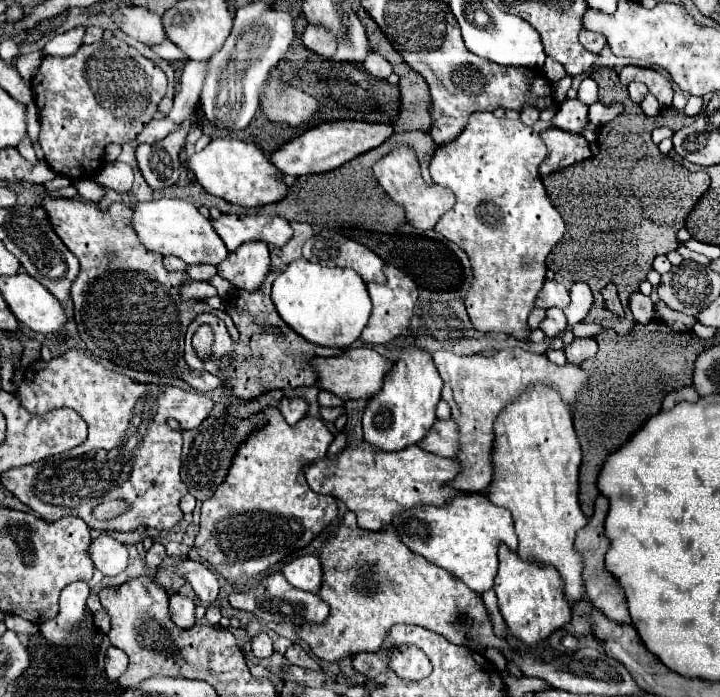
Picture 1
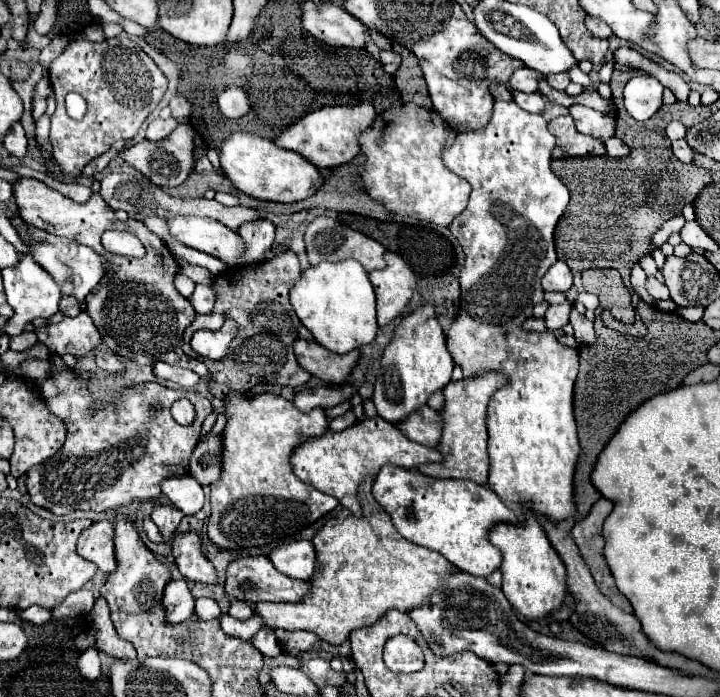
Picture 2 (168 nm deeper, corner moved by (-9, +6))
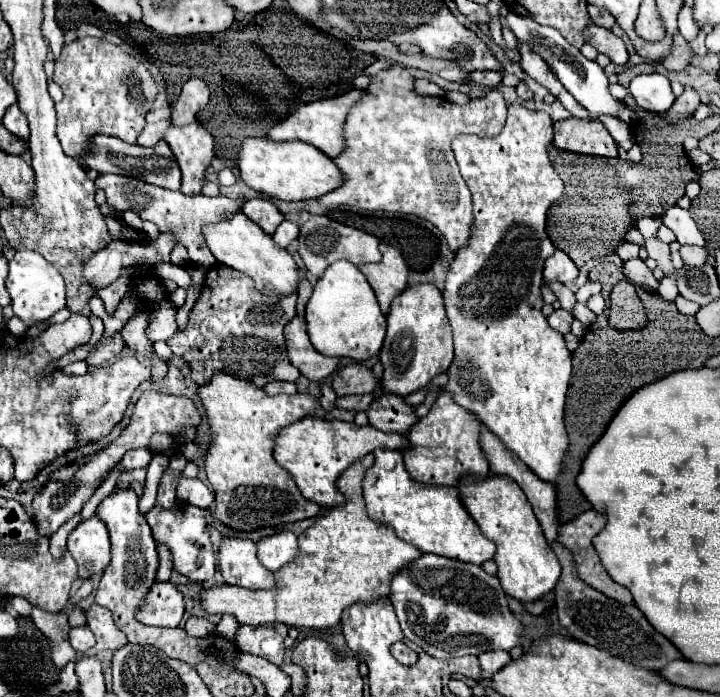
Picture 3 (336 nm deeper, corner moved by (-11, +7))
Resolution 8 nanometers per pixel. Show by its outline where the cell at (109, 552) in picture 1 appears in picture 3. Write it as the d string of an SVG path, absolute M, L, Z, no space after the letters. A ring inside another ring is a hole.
M98 516L80 522L68 536L68 550L78 564L80 578L102 574L110 560L108 528Z

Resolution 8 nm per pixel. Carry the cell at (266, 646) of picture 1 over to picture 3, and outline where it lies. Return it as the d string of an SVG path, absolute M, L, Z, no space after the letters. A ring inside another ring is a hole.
M266 624L266 626L238 626L236 646L240 652L264 656L272 664L282 664L284 658L284 638L288 626L284 624Z

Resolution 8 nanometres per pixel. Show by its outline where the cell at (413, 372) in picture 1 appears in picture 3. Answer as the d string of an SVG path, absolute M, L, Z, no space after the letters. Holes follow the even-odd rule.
M416 284L406 288L392 302L388 314L386 340L380 350L380 362L384 366L382 390L386 394L396 394L406 398L408 394L418 392L428 386L438 374L448 372L448 366L454 360L452 332L444 312L442 294L432 284Z

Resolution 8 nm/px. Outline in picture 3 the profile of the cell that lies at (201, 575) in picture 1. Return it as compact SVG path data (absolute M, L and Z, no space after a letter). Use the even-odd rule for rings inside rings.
M176 502L176 508L172 512L160 512L160 508L152 508L146 514L146 520L152 528L152 534L156 540L168 544L174 560L174 568L186 576L192 582L206 582L214 576L216 572L216 558L214 558L214 548L206 532L206 510L190 506L190 504L180 504Z

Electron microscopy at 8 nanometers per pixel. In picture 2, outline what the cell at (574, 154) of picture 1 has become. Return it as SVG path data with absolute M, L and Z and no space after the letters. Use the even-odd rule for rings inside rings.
M570 115L556 117L548 123L550 133L556 137L556 147L552 157L586 157L586 155L606 155L606 147L600 139L578 133Z

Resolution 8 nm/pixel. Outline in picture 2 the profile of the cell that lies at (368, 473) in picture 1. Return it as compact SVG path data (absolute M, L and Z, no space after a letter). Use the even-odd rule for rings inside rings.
M380 417L364 419L362 423L356 423L338 433L328 429L326 435L306 439L302 445L294 447L290 457L292 471L300 481L312 485L314 489L326 495L336 497L340 505L350 509L356 517L362 517L362 507L356 495L358 483L364 481L366 475L376 477L380 467L386 463L412 469L424 463L434 463L434 461L442 461L442 455L434 447L426 447L410 441L394 425L386 425L386 421L382 421Z

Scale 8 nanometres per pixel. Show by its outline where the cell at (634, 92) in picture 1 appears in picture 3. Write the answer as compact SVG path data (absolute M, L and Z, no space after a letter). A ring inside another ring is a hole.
M640 74L628 86L630 96L636 100L638 108L648 112L666 112L674 104L674 94L670 90L670 80L660 74Z

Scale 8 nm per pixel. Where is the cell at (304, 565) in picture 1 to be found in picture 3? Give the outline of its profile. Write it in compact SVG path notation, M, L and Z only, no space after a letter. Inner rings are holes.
M286 530L262 538L256 546L258 546L258 560L272 572L278 572L286 564L292 564L298 556L298 536Z

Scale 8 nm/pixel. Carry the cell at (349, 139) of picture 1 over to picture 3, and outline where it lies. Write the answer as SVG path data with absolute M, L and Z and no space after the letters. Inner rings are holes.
M352 90L346 92L346 96L336 96L336 98L328 98L328 100L316 100L310 104L300 106L292 116L288 116L286 120L282 120L280 124L276 124L268 136L276 142L286 142L286 140L302 140L308 142L312 146L316 146L320 152L324 152L326 156L330 156L332 160L336 156L340 156L344 152L344 122L346 116L350 112L350 108L362 98L362 90Z

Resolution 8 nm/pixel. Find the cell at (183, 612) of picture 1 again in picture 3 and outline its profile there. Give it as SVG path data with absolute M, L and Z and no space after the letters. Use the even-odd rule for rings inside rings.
M156 582L136 618L148 626L176 628L184 616L184 596L172 582Z

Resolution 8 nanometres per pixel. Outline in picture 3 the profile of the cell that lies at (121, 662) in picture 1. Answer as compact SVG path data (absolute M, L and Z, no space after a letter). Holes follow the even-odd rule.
M94 604L86 610L86 616L88 616L88 628L96 636L96 646L92 650L88 650L86 654L96 654L100 650L118 650L128 644L126 634L122 630L118 630L108 608Z

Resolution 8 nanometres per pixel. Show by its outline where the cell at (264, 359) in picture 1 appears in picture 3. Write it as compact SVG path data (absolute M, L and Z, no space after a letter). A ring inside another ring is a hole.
M214 264L206 274L202 296L190 312L186 330L176 332L168 340L168 346L176 356L192 364L192 380L198 386L208 384L214 372L238 376L258 388L272 380L296 382L300 372L290 364L284 340L284 326L296 316L296 298L296 292L288 296L264 296L244 272Z

